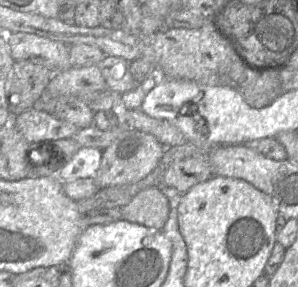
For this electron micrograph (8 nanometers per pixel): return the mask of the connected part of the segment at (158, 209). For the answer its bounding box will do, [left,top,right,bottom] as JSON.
[120,187,170,231]

